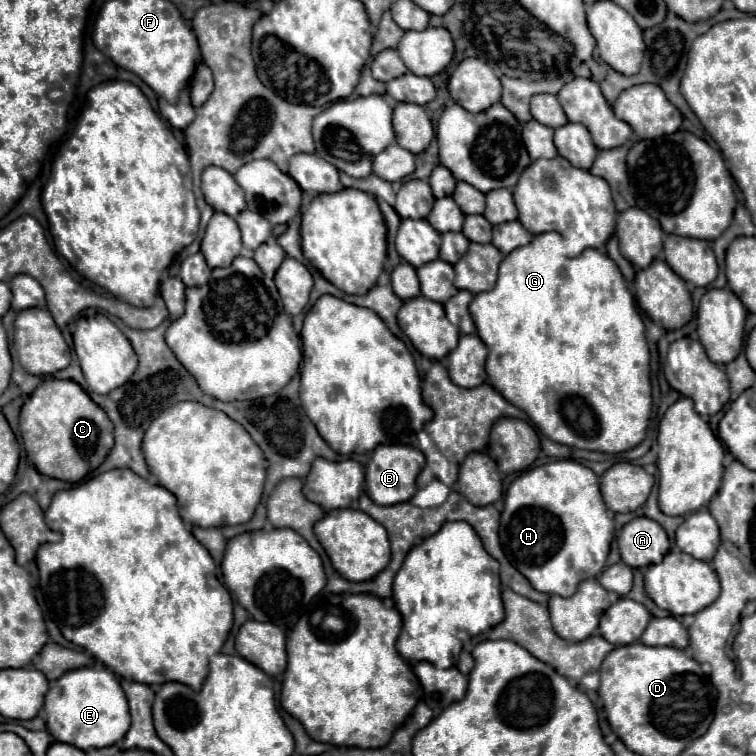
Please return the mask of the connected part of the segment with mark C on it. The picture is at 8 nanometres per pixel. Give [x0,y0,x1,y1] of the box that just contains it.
[19,378,113,482]

